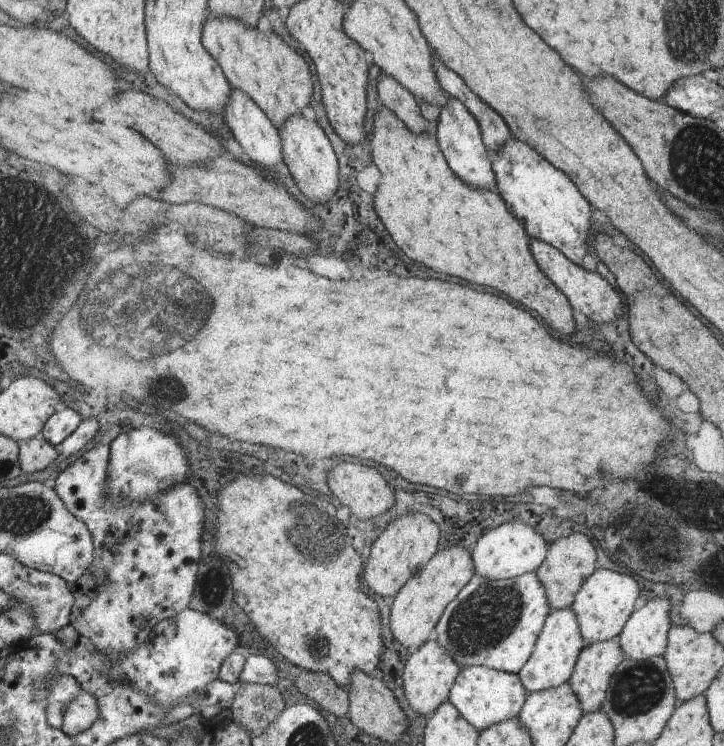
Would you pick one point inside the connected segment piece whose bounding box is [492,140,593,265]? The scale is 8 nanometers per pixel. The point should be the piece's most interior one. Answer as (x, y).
(545, 200)

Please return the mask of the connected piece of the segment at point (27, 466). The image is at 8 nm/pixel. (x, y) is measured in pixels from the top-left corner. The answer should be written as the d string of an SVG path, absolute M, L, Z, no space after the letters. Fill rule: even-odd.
M42 435L20 443L20 463L22 472L45 470L49 464L57 460L60 449L51 444Z

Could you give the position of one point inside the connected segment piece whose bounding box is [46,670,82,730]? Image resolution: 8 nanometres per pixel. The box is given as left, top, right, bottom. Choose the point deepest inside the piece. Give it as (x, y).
(64, 689)

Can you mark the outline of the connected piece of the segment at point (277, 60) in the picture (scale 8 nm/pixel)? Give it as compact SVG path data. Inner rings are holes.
M210 13L203 28L205 48L219 62L232 88L249 94L278 129L313 100L313 74L309 62L275 32L263 32L237 18Z

